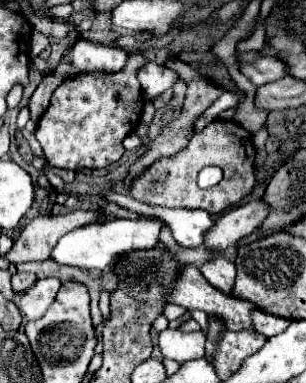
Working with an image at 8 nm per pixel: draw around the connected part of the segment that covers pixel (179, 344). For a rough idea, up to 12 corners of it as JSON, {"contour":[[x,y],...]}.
{"contour":[[163,330],[159,350],[178,363],[205,356],[203,332]]}

